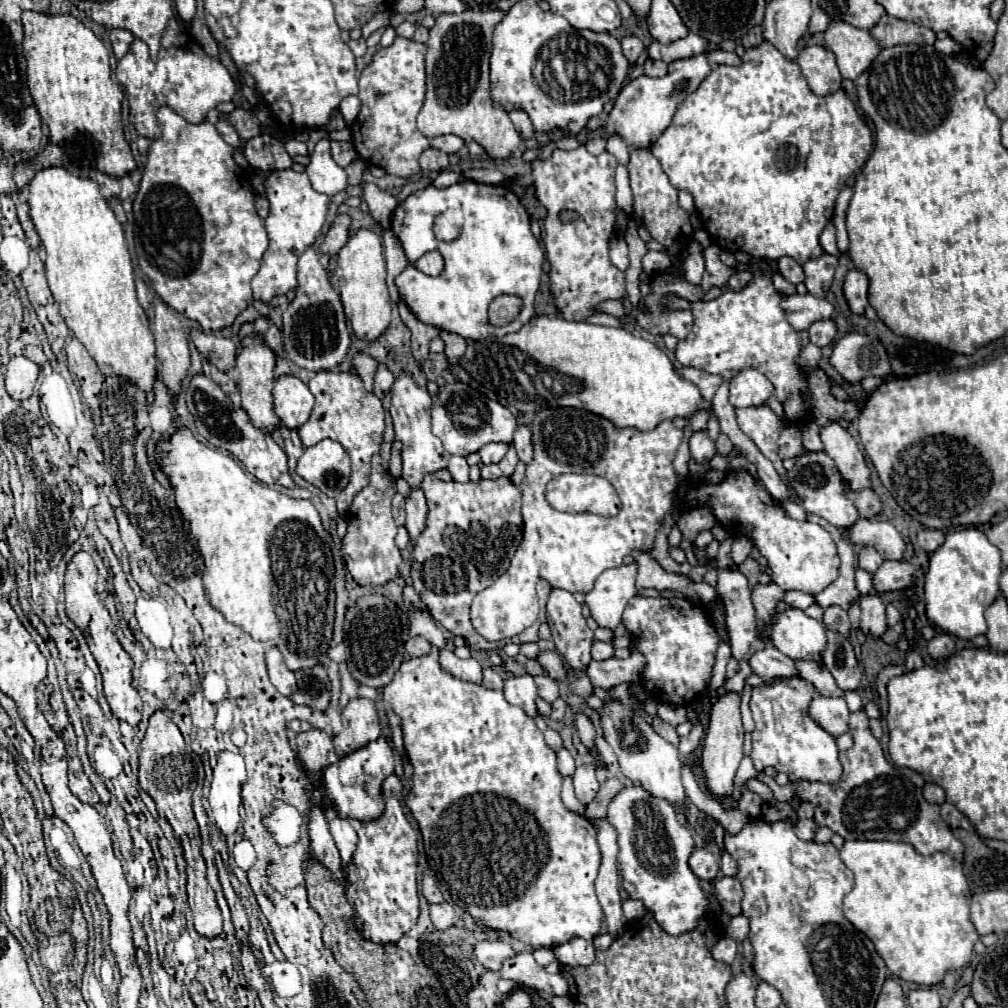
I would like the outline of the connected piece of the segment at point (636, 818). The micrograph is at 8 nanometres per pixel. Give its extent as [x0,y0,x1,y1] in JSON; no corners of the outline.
[607,786,709,934]

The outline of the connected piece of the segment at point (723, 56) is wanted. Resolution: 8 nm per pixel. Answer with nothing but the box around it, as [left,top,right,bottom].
[707,50,741,66]

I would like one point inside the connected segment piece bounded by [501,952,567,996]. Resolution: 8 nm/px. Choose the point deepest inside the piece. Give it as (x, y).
(523, 969)

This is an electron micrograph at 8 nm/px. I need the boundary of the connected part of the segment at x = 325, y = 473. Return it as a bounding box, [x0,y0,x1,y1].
[297,438,351,498]

